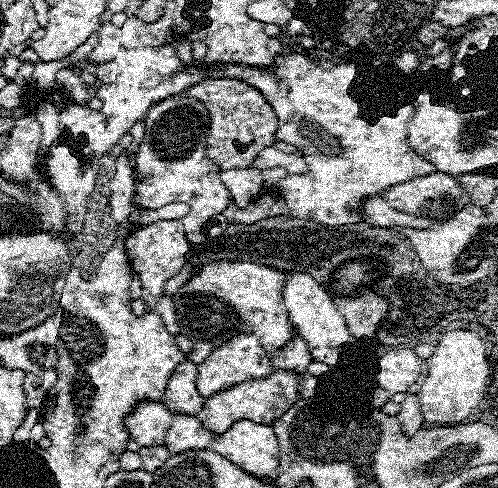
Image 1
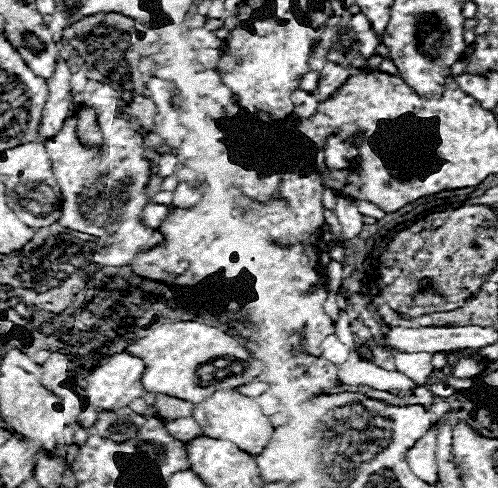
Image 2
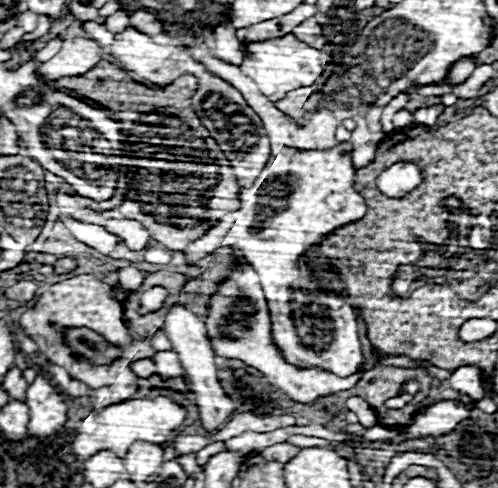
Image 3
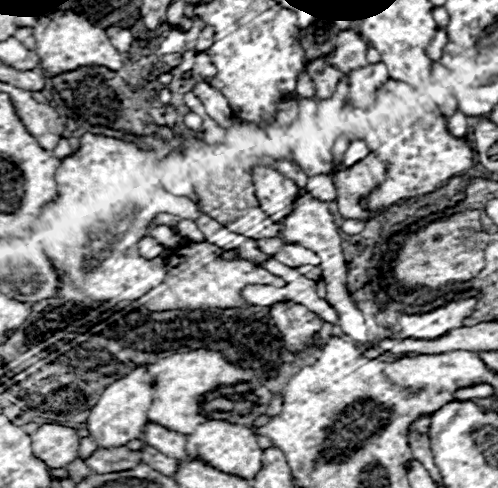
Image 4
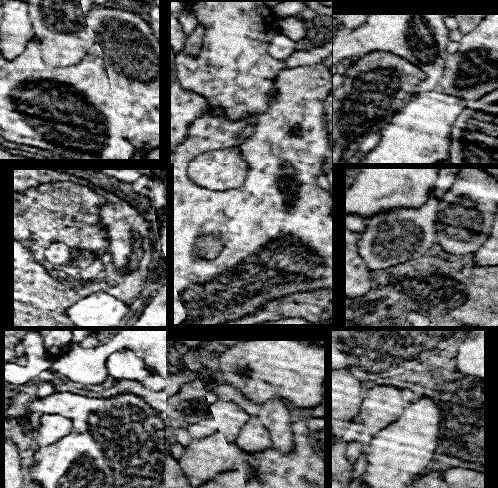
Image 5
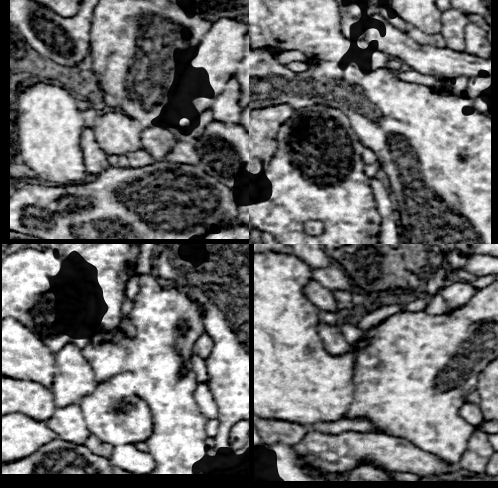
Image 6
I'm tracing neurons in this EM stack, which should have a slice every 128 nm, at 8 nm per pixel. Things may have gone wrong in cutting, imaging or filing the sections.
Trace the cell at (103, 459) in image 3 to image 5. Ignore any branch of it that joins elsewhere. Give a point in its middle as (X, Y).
(381, 405)

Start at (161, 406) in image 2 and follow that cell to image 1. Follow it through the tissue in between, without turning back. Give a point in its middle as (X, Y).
(296, 357)

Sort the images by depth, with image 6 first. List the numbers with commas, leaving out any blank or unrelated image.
6, 1, 4, 2, 5, 3

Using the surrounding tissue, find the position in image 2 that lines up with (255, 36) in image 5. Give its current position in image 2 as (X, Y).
(239, 77)

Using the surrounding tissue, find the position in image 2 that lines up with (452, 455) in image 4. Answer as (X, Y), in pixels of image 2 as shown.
(464, 453)

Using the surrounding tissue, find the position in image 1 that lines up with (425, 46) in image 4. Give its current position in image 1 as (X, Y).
(48, 22)

